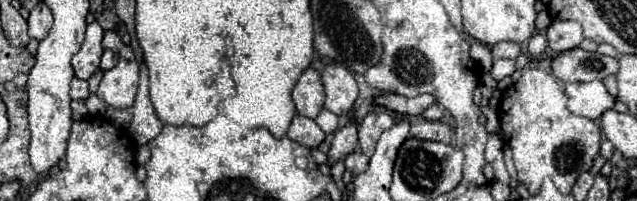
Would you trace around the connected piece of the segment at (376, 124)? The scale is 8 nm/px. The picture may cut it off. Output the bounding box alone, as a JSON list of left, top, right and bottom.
[358,112,394,156]

